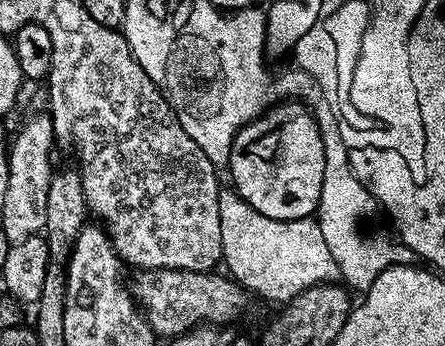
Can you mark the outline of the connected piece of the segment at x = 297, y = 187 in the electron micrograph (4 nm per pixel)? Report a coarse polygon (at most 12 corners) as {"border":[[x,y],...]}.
{"border":[[303,103],[230,140],[233,189],[272,220],[311,217],[328,173]]}

